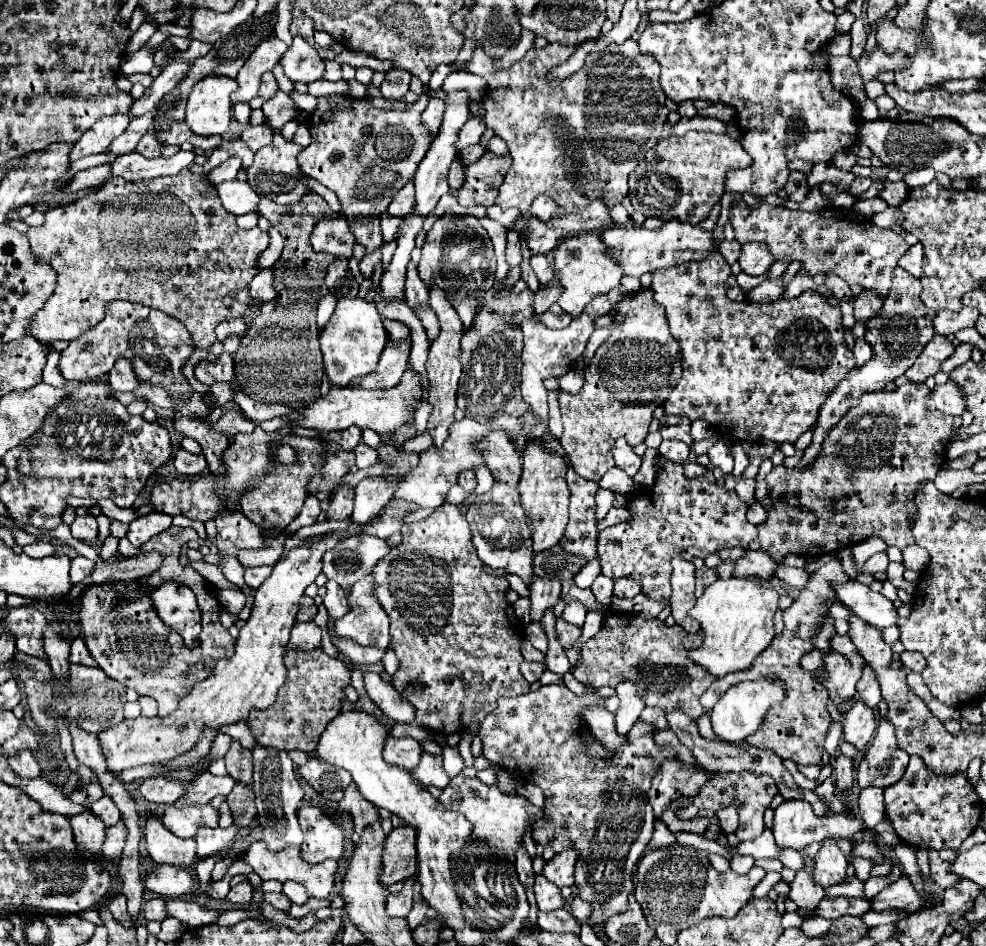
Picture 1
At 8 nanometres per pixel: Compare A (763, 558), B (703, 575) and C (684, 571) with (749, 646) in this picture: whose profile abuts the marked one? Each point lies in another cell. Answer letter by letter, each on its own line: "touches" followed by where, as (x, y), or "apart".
A: touches (750, 576)
B: touches (707, 587)
C: touches (693, 616)

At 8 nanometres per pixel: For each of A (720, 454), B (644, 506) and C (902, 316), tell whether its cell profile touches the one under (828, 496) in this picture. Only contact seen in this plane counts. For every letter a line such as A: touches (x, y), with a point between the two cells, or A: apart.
A: apart
B: touches (755, 538)
C: touches (837, 422)

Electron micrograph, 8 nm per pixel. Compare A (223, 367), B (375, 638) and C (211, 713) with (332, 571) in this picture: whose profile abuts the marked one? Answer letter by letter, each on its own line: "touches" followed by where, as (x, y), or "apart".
A: apart
B: touches (358, 581)
C: touches (333, 546)

